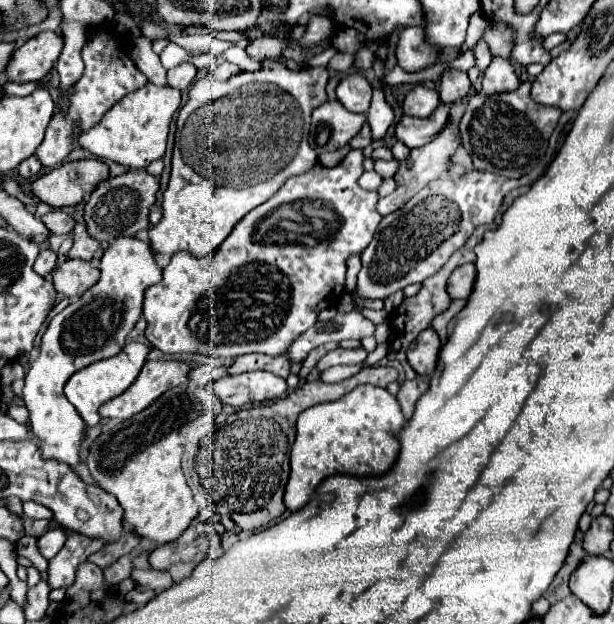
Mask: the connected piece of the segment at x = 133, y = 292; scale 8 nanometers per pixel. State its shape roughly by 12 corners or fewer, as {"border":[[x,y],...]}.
{"border":[[118,236],[100,280],[52,318],[22,390],[44,458],[72,468],[84,420],[62,388],[124,348],[160,280]]}

